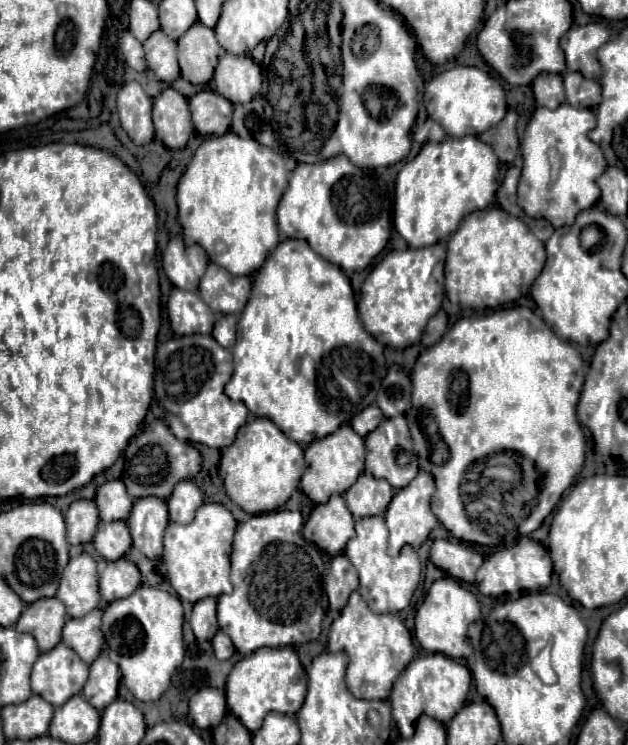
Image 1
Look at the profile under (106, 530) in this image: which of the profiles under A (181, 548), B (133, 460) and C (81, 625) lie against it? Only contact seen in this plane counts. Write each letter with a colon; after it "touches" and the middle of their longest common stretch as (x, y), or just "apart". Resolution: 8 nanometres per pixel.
A: apart
B: apart
C: apart

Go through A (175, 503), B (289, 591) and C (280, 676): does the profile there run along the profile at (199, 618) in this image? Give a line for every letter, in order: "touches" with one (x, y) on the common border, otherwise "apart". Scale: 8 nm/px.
A: apart
B: touches (216, 614)
C: apart

